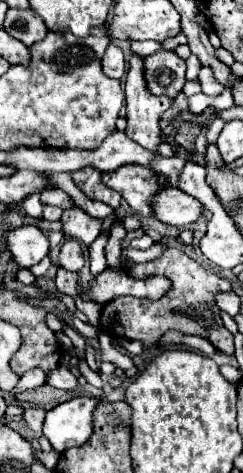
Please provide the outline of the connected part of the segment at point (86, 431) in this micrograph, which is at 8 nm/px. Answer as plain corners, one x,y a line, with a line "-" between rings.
72,398
58,404
46,414
44,436
50,440
56,452
64,452
74,446
82,446
92,436
92,414
96,410
96,398

